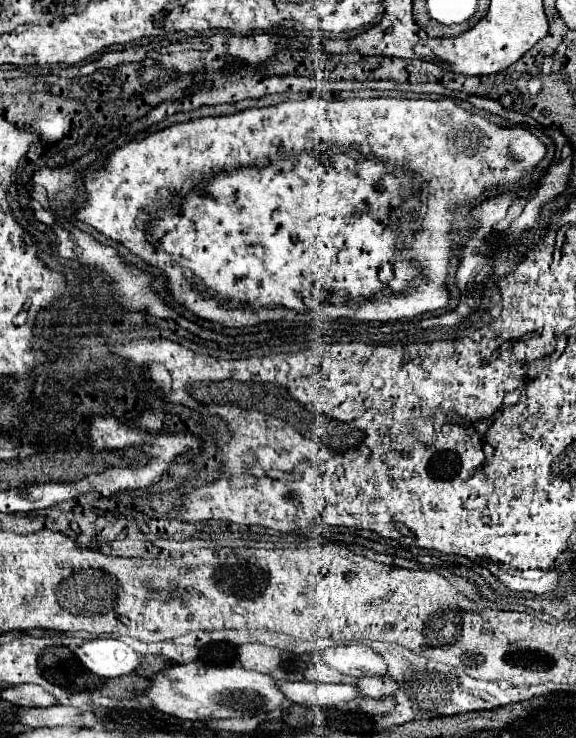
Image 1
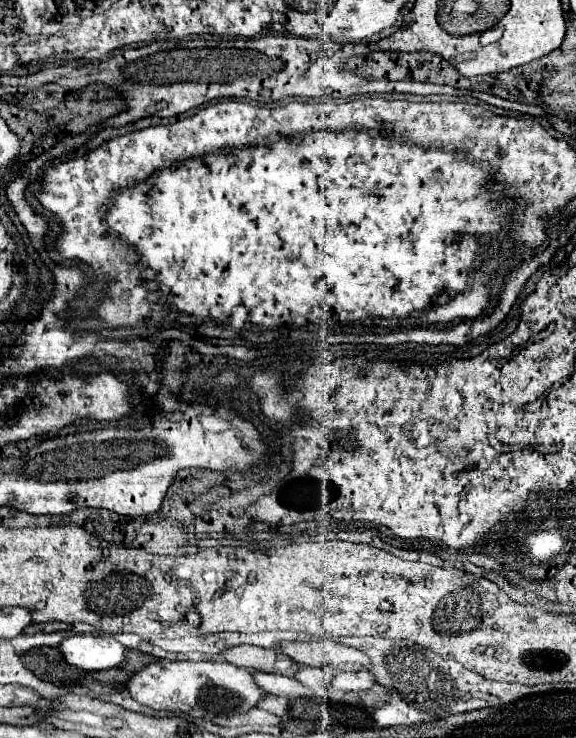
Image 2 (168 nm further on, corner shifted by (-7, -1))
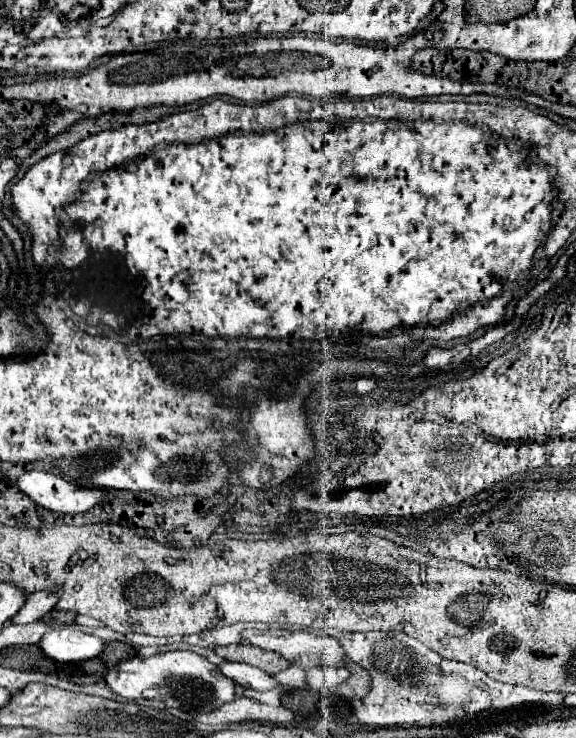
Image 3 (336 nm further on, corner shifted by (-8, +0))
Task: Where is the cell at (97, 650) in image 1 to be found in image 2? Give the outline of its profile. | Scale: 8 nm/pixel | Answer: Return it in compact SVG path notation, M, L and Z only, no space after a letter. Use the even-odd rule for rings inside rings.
M71 635L63 639L61 653L67 663L85 671L115 669L127 657L127 649L111 635Z

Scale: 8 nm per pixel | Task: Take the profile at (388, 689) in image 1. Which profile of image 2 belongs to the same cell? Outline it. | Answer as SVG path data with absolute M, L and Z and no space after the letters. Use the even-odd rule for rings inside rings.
M357 671L357 673L337 673L331 681L335 689L341 691L367 691L375 685L373 673L369 671Z

